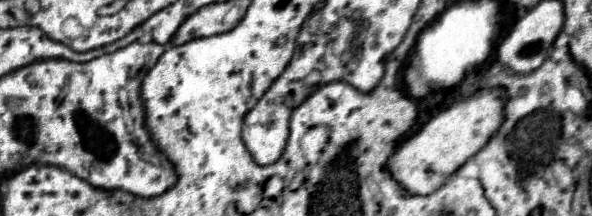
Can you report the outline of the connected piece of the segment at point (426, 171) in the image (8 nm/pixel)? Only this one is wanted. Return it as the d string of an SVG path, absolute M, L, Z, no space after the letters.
M488 89L478 91L468 99L462 99L454 103L454 107L448 107L434 115L428 123L422 125L418 133L414 133L410 139L406 139L396 153L386 161L384 169L392 175L394 181L400 183L400 187L408 195L430 195L434 193L460 165L464 165L484 143L496 133L496 127L502 123L502 97L500 89Z

